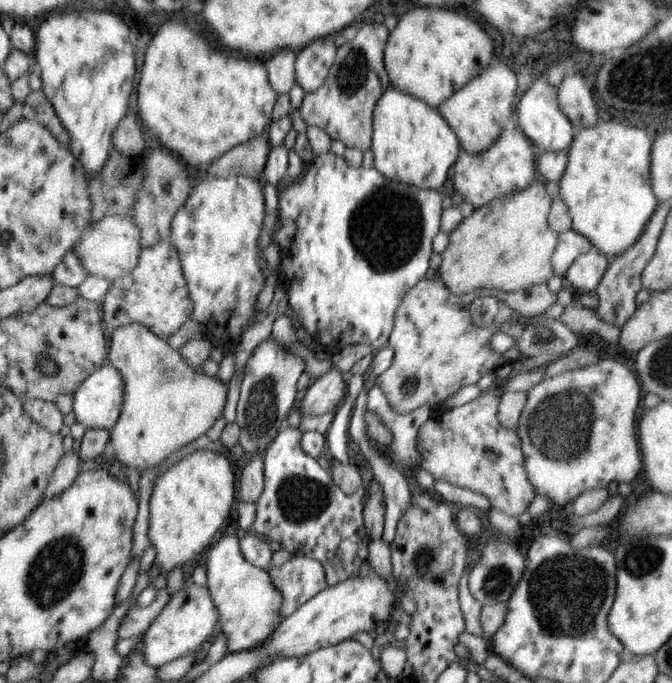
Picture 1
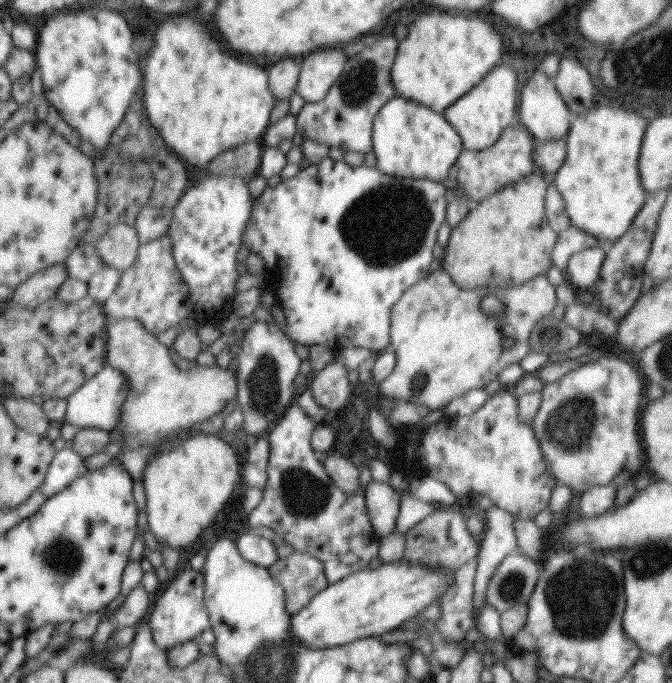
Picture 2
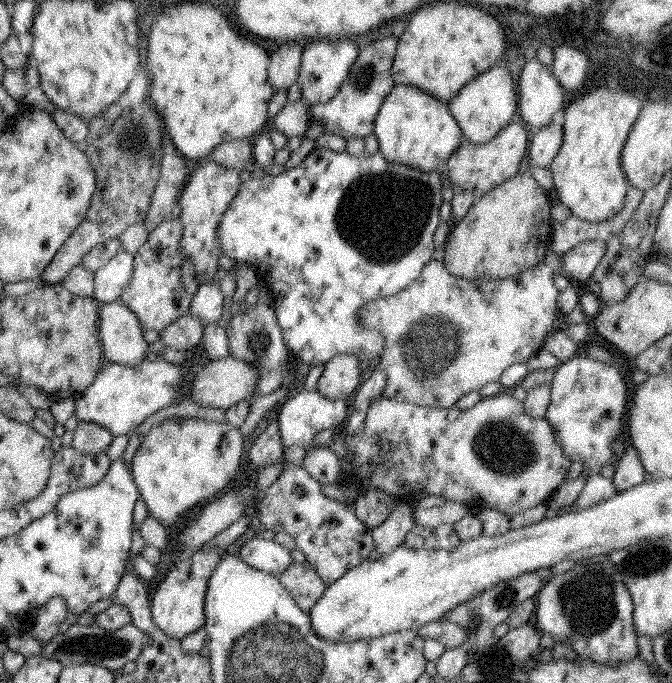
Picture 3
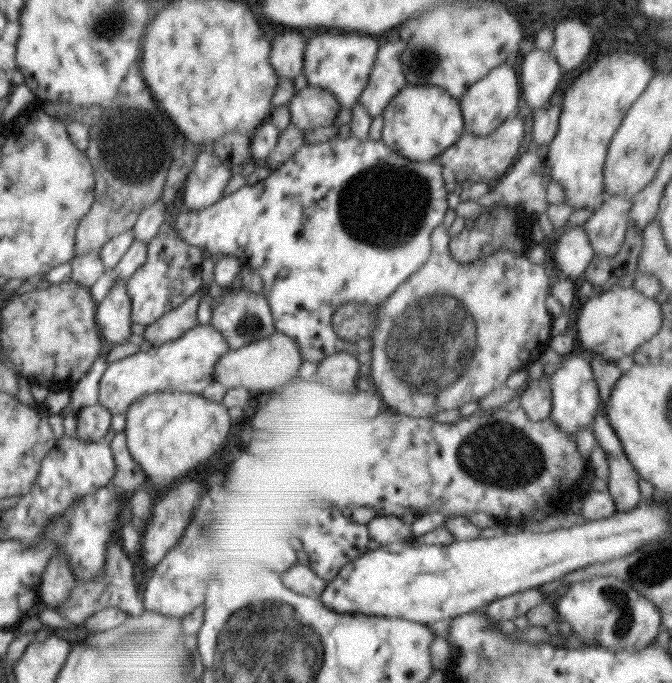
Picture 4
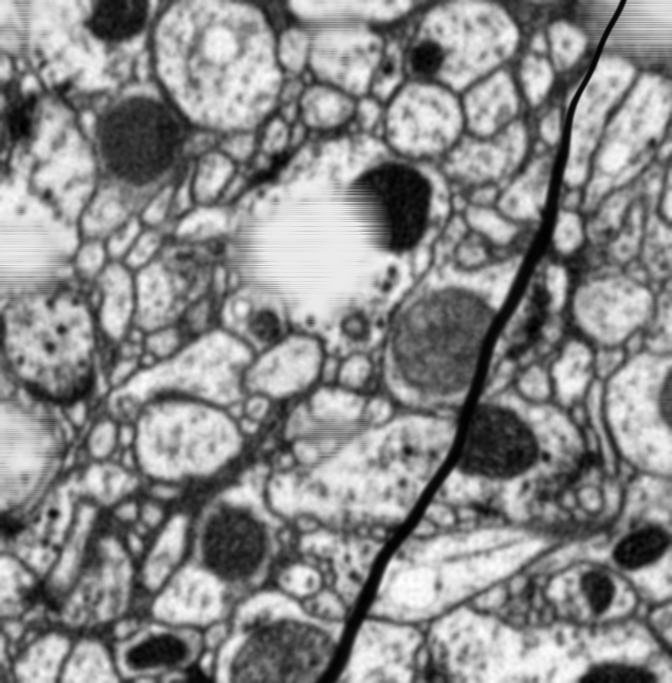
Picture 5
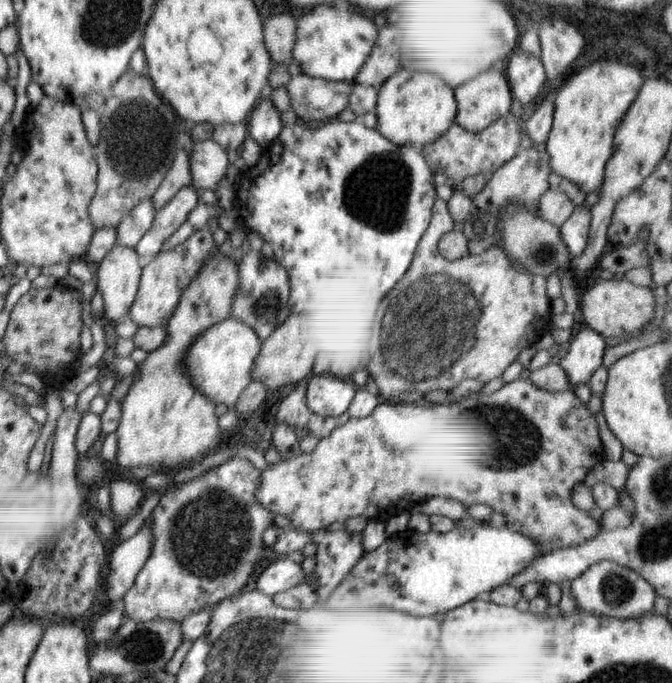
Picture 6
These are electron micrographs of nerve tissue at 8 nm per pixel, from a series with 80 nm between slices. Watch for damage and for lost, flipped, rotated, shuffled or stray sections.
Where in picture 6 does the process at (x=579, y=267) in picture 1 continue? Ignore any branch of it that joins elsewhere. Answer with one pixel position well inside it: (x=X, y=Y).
(x=575, y=230)

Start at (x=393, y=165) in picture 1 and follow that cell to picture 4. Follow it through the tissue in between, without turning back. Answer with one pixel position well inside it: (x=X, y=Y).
(x=422, y=123)

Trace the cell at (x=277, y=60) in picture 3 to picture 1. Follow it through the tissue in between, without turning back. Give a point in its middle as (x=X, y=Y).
(x=281, y=71)

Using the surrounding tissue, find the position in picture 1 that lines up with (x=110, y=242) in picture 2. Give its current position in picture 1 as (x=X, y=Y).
(x=105, y=243)

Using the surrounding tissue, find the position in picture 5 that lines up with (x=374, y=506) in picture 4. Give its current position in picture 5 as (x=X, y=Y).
(x=392, y=514)

